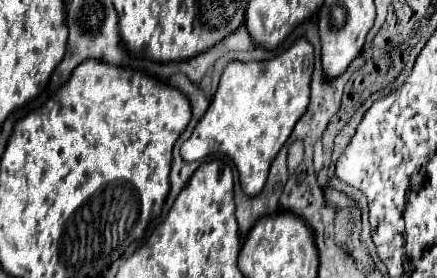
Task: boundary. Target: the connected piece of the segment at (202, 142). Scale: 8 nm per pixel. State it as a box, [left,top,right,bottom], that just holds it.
[180,38,314,196]

